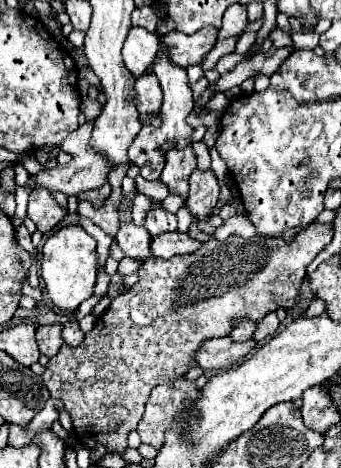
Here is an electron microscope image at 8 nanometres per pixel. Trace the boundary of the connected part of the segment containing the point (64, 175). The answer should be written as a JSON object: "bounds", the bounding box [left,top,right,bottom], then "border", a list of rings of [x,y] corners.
{"bounds":[33,121,111,195],"border":[[[87,121],[73,135],[68,135],[60,145],[60,148],[73,157],[71,163],[63,165],[63,167],[55,167],[55,169],[45,169],[39,175],[33,175],[33,179],[37,183],[35,187],[45,187],[51,193],[61,191],[65,195],[77,195],[77,193],[83,193],[83,191],[101,189],[107,183],[107,175],[109,175],[111,163],[109,163],[109,159],[105,155],[101,155],[101,153],[97,153],[95,149],[89,147],[91,131],[93,131],[93,125]]]}

